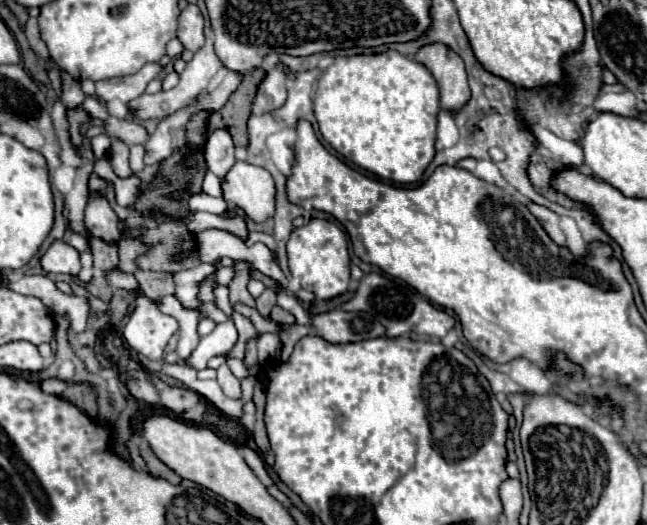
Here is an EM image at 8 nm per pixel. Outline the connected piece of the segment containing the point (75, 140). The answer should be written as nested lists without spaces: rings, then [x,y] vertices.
[[[75,106],[75,108],[67,108],[67,120],[69,120],[69,138],[71,138],[71,144],[75,148],[79,148],[83,144],[81,124],[91,120],[91,116],[83,110],[83,106]]]

